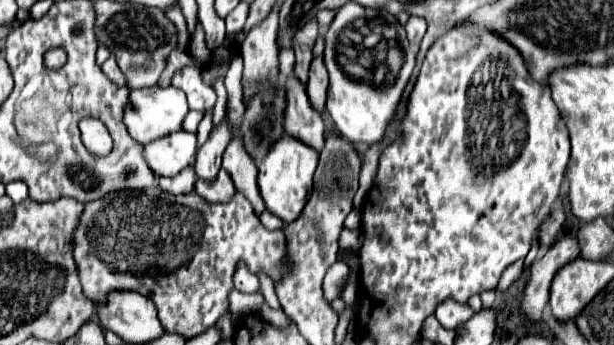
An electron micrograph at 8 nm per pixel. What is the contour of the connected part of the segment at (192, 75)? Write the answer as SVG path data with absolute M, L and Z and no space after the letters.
M186 66L178 70L172 78L172 86L180 88L188 96L190 110L198 110L198 112L214 110L216 92L200 80L200 70L196 66Z

